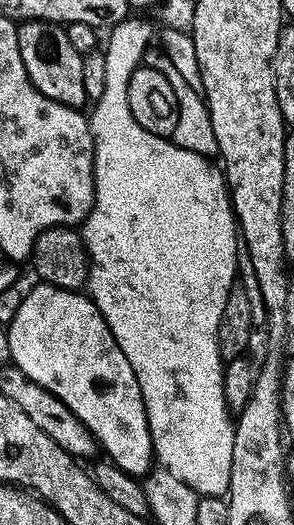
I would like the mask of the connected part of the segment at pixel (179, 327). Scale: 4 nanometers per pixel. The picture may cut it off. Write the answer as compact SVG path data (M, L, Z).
M131 16L114 30L108 31L109 47L104 47L107 62L107 84L103 98L95 102L91 125L95 139L95 190L97 199L93 205L91 216L83 223L85 247L89 253L91 269L89 271L88 297L99 308L99 312L107 320L119 348L123 348L123 356L131 363L135 371L135 380L139 380L139 388L143 392L143 400L147 408L147 420L151 424L153 437L153 453L156 461L171 474L177 476L189 485L201 498L225 498L230 493L233 481L233 453L235 452L235 436L237 427L231 417L228 398L224 392L225 372L227 361L221 355L220 328L224 324L224 312L227 302L232 296L234 286L238 285L237 278L237 246L239 250L239 227L237 214L233 210L233 200L229 196L229 184L225 181L224 173L213 167L210 159L199 156L195 152L187 152L179 148L172 140L160 138L157 134L149 134L135 115L131 113L131 100L127 100L127 92L131 88L131 76L141 69L145 62L145 53L154 45L153 26L144 22L144 17Z

